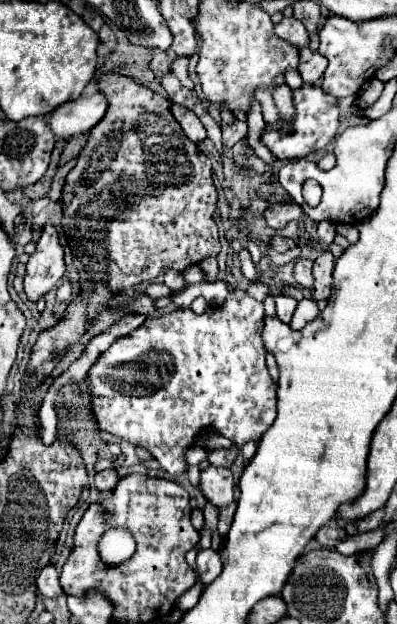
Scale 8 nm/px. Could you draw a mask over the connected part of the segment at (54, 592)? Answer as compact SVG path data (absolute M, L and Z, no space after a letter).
M48 564L48 566L40 572L36 584L38 584L40 594L46 596L46 598L58 598L58 596L64 594L64 590L62 590L62 586L60 586L60 574L58 574L58 570L56 570L54 564Z

